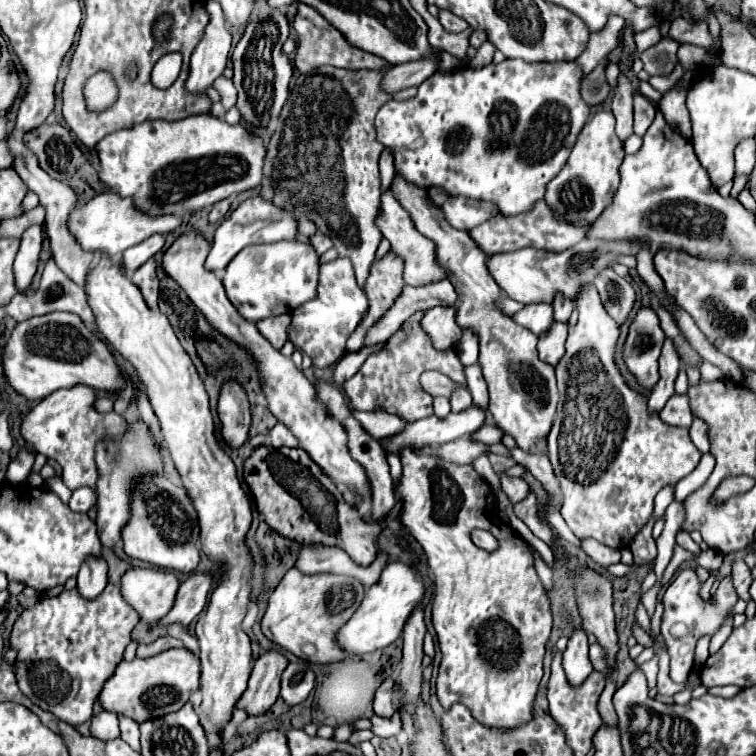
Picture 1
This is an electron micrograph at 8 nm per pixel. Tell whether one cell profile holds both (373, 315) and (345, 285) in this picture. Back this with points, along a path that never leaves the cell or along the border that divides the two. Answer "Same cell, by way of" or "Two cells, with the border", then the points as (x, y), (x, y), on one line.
Two cells, with the border (348, 351), (348, 339), (369, 309), (369, 299), (363, 286)

